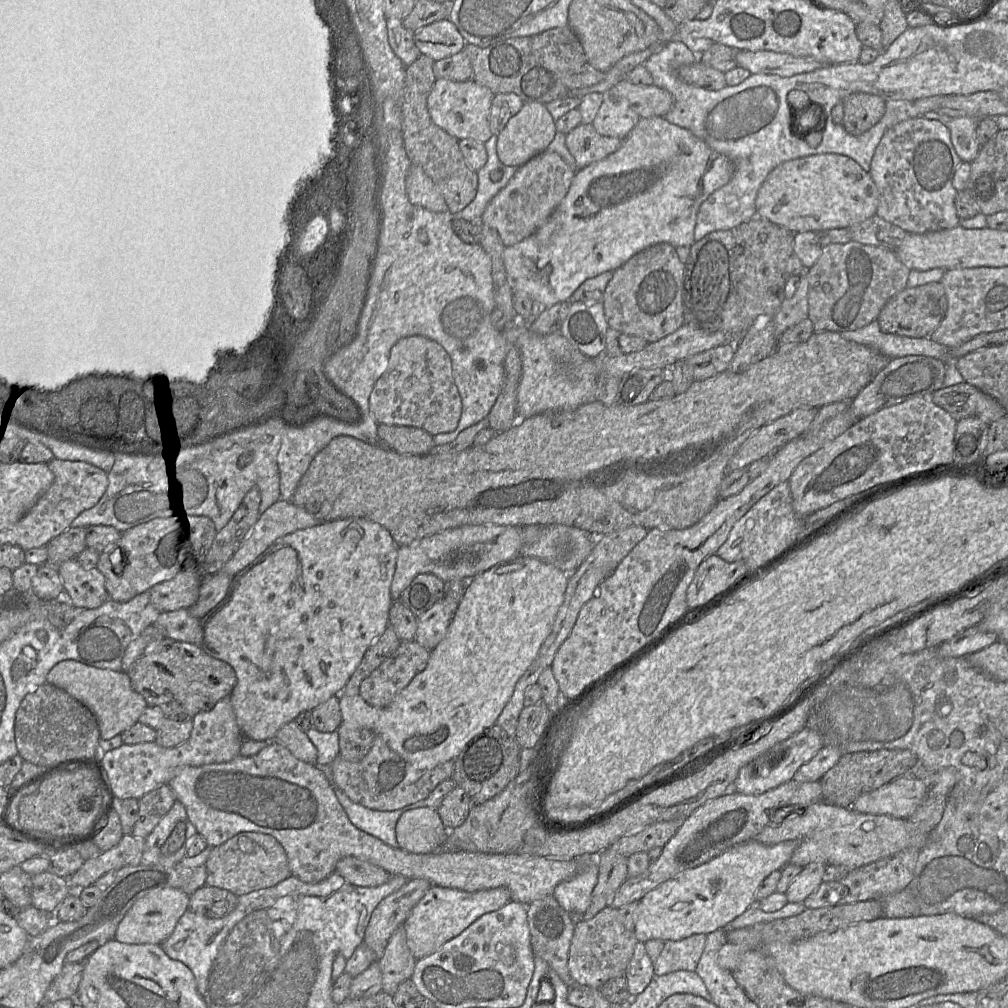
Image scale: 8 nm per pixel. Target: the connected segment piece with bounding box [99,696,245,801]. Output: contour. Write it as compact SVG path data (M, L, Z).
M229 696L218 701L209 711L196 714L192 718L192 724L190 737L177 747L165 748L155 742L122 744L99 755L106 782L117 801L139 800L155 788L168 784L184 767L225 763L240 755L239 751L245 739L237 724Z

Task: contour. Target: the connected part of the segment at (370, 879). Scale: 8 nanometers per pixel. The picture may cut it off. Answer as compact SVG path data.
M354 856L341 858L336 864L335 871L351 884L361 887L379 886L391 877L383 868Z

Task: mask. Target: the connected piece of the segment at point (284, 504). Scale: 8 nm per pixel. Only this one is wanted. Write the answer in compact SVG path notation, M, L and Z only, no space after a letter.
M279 500L261 513L250 535L246 538L238 551L222 567L221 571L234 577L261 557L278 539L297 530L313 527L320 523L321 521L318 518L304 508L294 505L291 501Z

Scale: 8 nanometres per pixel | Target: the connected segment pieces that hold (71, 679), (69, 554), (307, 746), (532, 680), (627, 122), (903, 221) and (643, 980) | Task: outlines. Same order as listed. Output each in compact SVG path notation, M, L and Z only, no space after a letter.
M64 660L52 667L46 683L55 686L88 708L95 716L100 739L109 740L131 728L148 707L142 695L133 690L125 672L98 669L74 660Z
M70 527L47 544L48 563L58 566L75 559L85 548L85 528Z
M295 721L283 725L276 733L273 741L285 747L299 760L307 764L317 764L318 752L316 747Z
M630 526L596 538L591 553L576 569L575 573L569 577L564 600L558 610L550 634L541 645L534 661L517 681L511 698L497 718L496 724L503 728L509 736L515 737L518 718L524 708L524 696L527 688L537 683L541 673L547 667L551 667L556 653L570 635L580 610L592 598L595 588L616 569L628 553L647 535L647 532L648 529L645 527Z
M606 96L592 125L603 136L624 139L636 126L640 118L625 103L617 102Z
M910 118L889 128L872 158L870 175L879 191L876 214L907 233L926 233L959 225L953 176L963 161L957 155L949 128L938 120Z
M645 943L636 944L624 976L632 997L640 994L650 983L654 976L654 963L646 952Z

